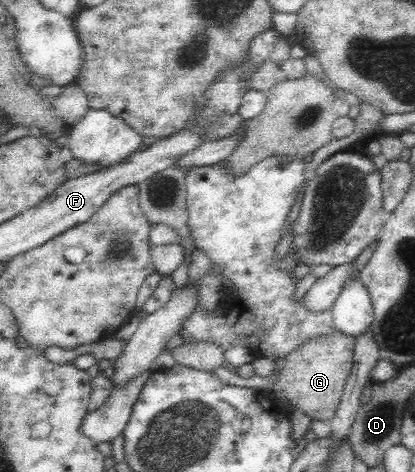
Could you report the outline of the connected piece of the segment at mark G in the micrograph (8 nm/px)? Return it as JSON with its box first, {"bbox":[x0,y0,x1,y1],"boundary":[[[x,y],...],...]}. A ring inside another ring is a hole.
{"bbox":[277,330,356,423],"boundary":[[[334,330],[330,336],[308,342],[284,358],[284,366],[277,376],[277,390],[290,404],[290,410],[304,412],[311,421],[329,423],[338,410],[346,382],[353,365],[353,348],[356,338],[344,336]]]}

